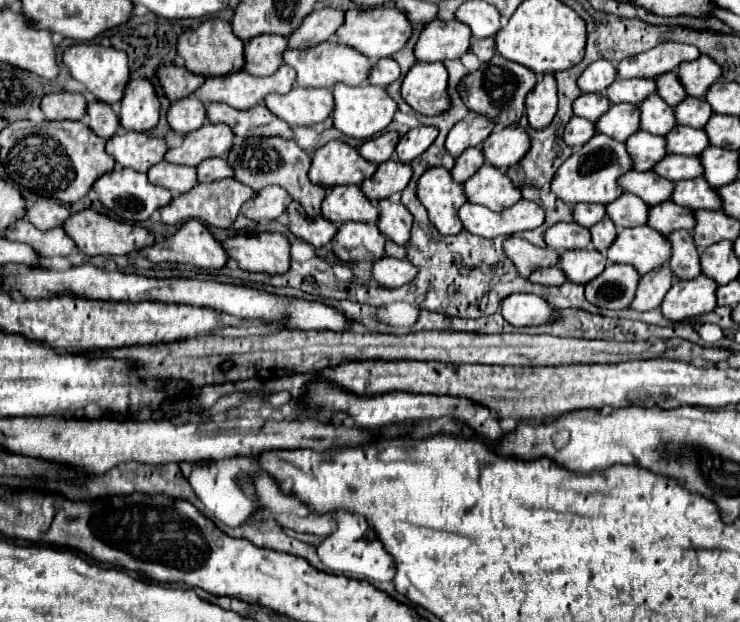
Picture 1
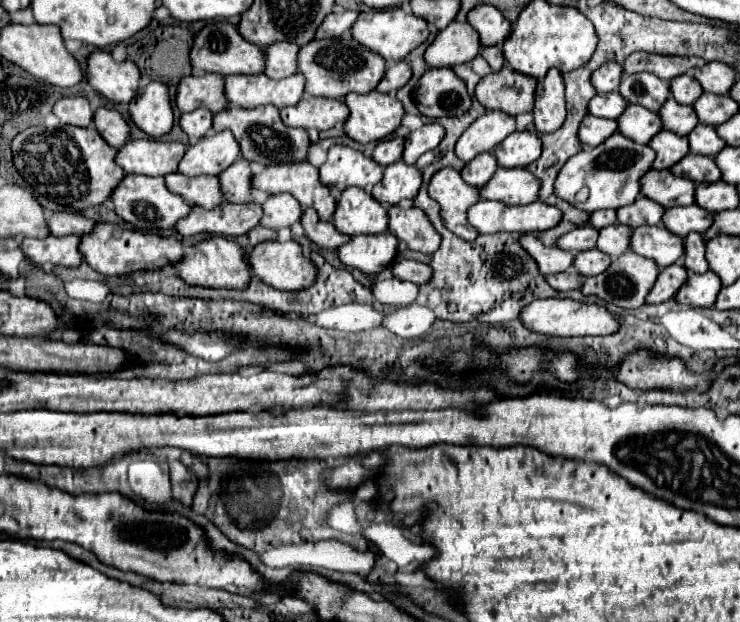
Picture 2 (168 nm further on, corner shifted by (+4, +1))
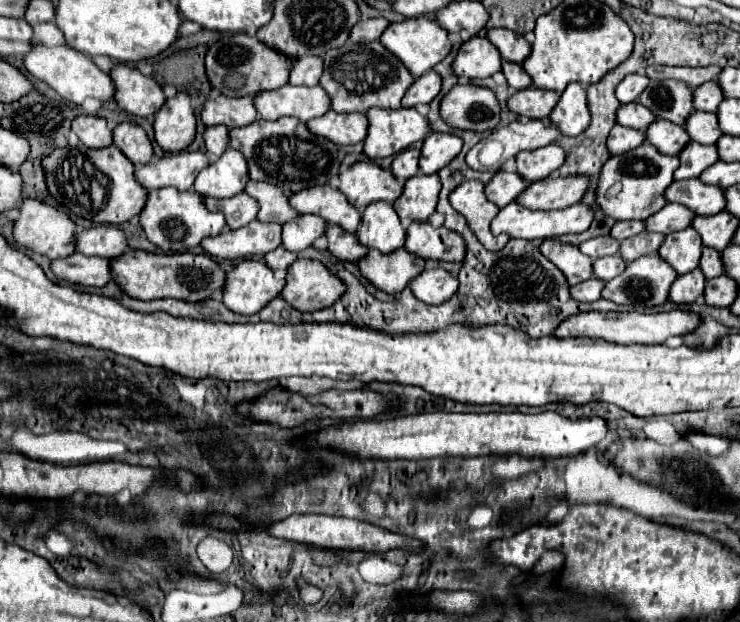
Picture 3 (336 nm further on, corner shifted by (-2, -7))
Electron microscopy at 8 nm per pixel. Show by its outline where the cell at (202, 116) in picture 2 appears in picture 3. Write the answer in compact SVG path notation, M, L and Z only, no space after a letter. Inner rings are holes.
M206 126L206 130L204 130L204 142L206 142L208 152L220 156L228 148L228 128Z

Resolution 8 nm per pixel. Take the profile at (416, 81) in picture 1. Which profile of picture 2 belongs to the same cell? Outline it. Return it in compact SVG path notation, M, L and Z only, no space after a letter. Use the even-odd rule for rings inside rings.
M432 68L418 82L416 104L424 116L458 118L470 110L472 96L466 90L466 82L452 68Z

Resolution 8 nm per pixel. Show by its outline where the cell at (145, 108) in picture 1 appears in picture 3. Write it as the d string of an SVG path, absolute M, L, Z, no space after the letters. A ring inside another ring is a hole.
M178 92L166 98L166 104L154 114L154 138L166 152L180 152L194 140L196 118L190 106L190 96Z

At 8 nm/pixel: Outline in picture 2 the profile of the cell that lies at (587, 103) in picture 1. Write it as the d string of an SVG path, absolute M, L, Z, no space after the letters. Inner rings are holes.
M610 92L604 96L594 96L592 104L588 104L588 112L602 118L618 118L628 108L628 102L620 96L620 92Z

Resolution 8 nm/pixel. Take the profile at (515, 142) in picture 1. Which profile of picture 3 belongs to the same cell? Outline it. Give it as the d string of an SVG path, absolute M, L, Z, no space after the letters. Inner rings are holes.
M558 144L538 148L538 152L520 152L516 156L516 170L526 182L536 182L550 176L564 162L564 150Z

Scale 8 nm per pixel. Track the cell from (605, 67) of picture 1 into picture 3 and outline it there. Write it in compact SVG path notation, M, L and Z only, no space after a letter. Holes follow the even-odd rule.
M630 74L630 76L626 76L626 78L618 84L618 88L616 88L614 94L618 96L618 100L620 100L622 104L634 102L634 100L640 96L642 88L646 88L648 82L650 82L650 80L646 78L646 74Z

